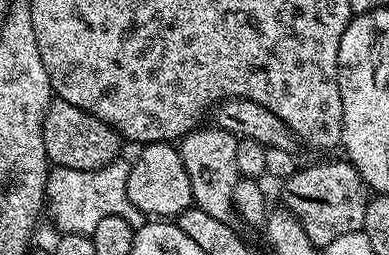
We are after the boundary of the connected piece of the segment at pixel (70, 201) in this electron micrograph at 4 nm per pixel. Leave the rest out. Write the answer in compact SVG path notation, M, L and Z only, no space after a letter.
M118 157L94 171L53 167L45 186L49 210L60 234L92 236L104 217L128 216L132 210L127 195L130 164Z

